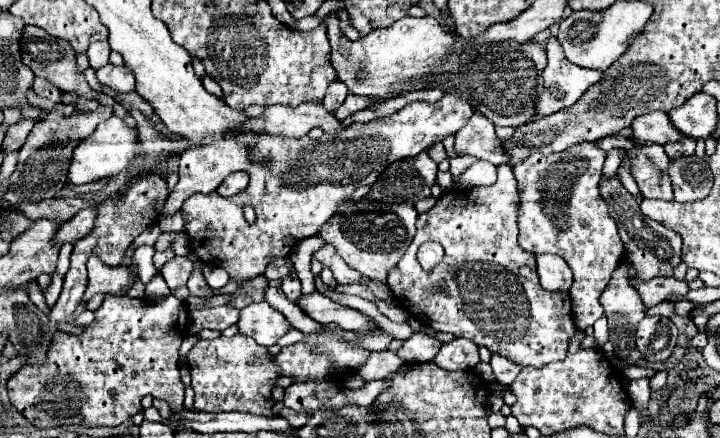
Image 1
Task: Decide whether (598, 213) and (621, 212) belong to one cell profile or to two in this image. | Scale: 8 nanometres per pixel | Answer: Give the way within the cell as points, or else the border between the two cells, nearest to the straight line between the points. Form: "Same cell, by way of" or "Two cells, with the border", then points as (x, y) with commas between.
Two cells, with the border (603, 177), (599, 182), (600, 197), (608, 204), (609, 214), (616, 222), (620, 239), (623, 241), (624, 249), (626, 249), (626, 261)

